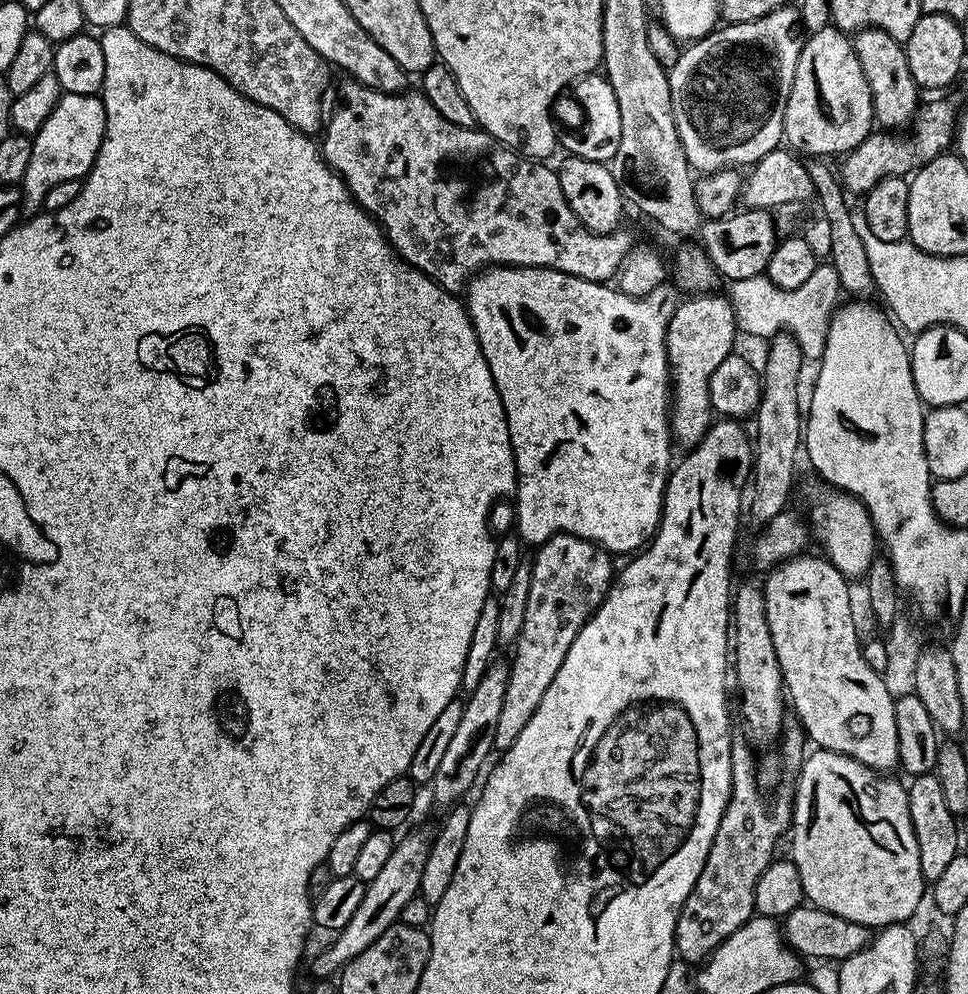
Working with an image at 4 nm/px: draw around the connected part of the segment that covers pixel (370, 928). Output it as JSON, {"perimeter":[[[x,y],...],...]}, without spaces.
{"perimeter":[[[412,832],[409,836],[401,835],[397,839],[396,849],[386,861],[386,867],[378,873],[378,878],[367,881],[362,894],[362,903],[359,904],[358,910],[354,910],[354,918],[350,918],[348,925],[335,933],[333,940],[336,941],[317,958],[315,974],[317,977],[335,977],[345,964],[349,964],[355,956],[362,954],[366,946],[382,938],[382,934],[386,934],[389,926],[399,921],[402,906],[406,906],[406,902],[410,902],[410,898],[414,898],[420,891],[422,866],[426,866],[429,843],[429,833],[424,832]]]}

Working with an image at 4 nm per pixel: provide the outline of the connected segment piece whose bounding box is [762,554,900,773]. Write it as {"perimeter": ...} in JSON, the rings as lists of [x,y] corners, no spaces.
{"perimeter":[[[808,555],[793,556],[785,560],[783,564],[777,564],[765,575],[768,577],[762,580],[764,601],[766,602],[766,622],[770,622],[770,638],[774,638],[774,654],[778,654],[778,666],[784,675],[787,699],[790,701],[791,709],[793,706],[797,718],[800,719],[798,721],[799,727],[811,743],[812,740],[816,743],[813,745],[817,749],[846,754],[850,758],[876,769],[877,772],[887,773],[892,770],[892,767],[895,769],[900,763],[898,758],[898,726],[894,726],[894,706],[896,705],[894,692],[888,689],[888,684],[884,681],[885,677],[876,672],[874,666],[870,666],[870,662],[866,662],[864,657],[862,639],[860,640],[859,634],[856,633],[856,620],[852,617],[852,592],[848,589],[849,577],[842,575],[823,555]]]}

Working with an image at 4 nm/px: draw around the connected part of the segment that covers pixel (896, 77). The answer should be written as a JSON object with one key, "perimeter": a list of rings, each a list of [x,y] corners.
{"perimeter":[[[865,28],[855,33],[852,45],[862,62],[862,74],[866,74],[866,82],[870,86],[875,123],[884,130],[900,130],[903,124],[904,127],[911,125],[921,103],[922,92],[914,82],[914,74],[910,74],[904,44],[880,28]]]}

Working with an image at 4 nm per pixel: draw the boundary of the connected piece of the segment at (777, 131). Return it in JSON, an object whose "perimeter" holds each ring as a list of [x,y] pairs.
{"perimeter":[[[791,6],[779,8],[750,22],[725,23],[709,36],[691,41],[685,47],[688,49],[670,64],[668,81],[674,122],[689,165],[697,173],[717,172],[740,164],[751,166],[781,147],[786,102],[790,102],[790,90],[794,90],[794,70],[798,70],[802,47],[801,37],[796,37],[795,32],[796,24],[798,28],[800,23],[799,11]]]}

